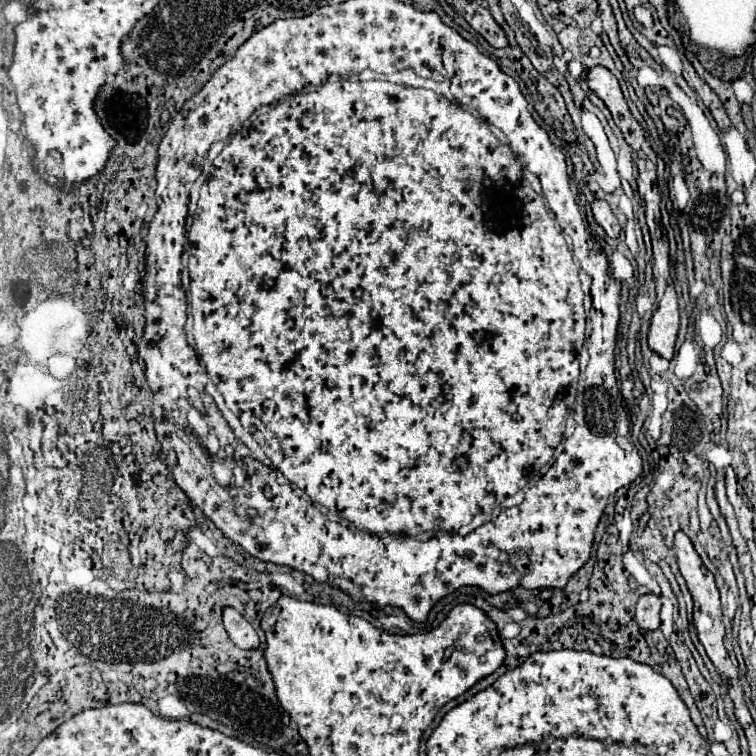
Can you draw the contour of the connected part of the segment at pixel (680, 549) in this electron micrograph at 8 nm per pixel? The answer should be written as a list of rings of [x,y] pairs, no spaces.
[[[676,532],[674,552],[676,552],[676,558],[678,558],[680,574],[684,576],[686,586],[688,586],[692,598],[694,598],[694,626],[696,626],[698,640],[706,648],[706,654],[712,660],[712,664],[716,666],[716,670],[720,672],[722,680],[728,682],[728,694],[730,694],[730,698],[742,698],[742,684],[738,680],[738,672],[732,668],[732,662],[728,658],[728,650],[724,648],[724,624],[722,624],[720,596],[718,596],[718,588],[714,584],[714,576],[704,568],[698,552],[694,550],[690,538],[684,532]]]

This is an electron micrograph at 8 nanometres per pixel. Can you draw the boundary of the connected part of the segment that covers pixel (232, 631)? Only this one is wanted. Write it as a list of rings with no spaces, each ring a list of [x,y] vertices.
[[[224,608],[224,626],[232,642],[244,650],[256,650],[260,646],[260,638],[252,624],[244,620],[244,616],[234,608]]]

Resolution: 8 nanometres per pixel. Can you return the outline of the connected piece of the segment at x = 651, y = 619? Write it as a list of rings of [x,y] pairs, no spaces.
[[[646,594],[638,600],[636,606],[636,622],[644,630],[656,630],[660,628],[660,596]]]

